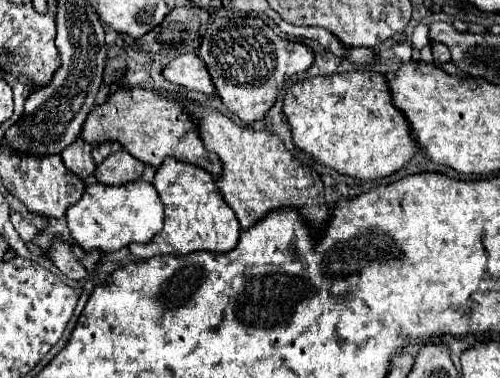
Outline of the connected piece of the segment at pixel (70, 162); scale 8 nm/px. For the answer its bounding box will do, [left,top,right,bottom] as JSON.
[62,138,96,180]

